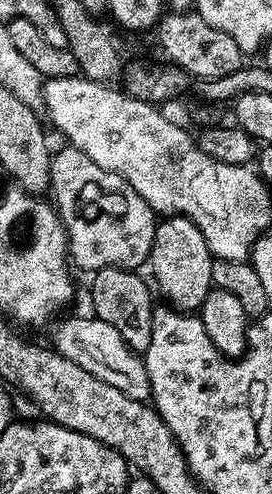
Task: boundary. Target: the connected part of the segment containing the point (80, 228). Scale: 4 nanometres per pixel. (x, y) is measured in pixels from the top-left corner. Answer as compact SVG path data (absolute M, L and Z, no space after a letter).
M66 144L63 150L53 155L50 160L50 188L53 205L56 207L58 216L62 220L62 225L66 227L68 239L68 254L82 270L95 272L104 269L105 266L115 266L118 269L137 271L141 262L142 265L150 257L150 249L154 243L154 227L156 225L156 215L153 208L147 204L116 172L100 168L100 164L85 154L83 150Z

